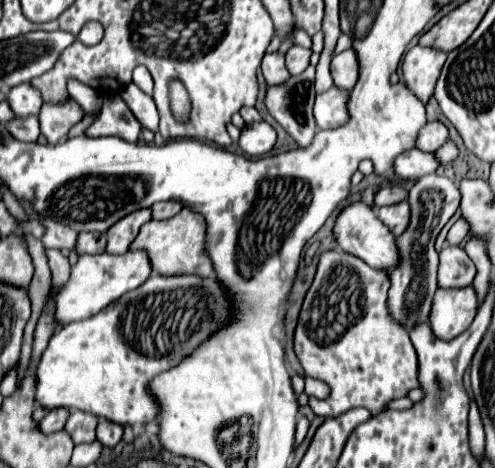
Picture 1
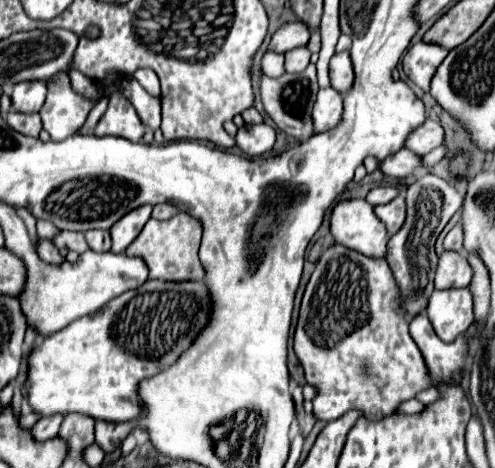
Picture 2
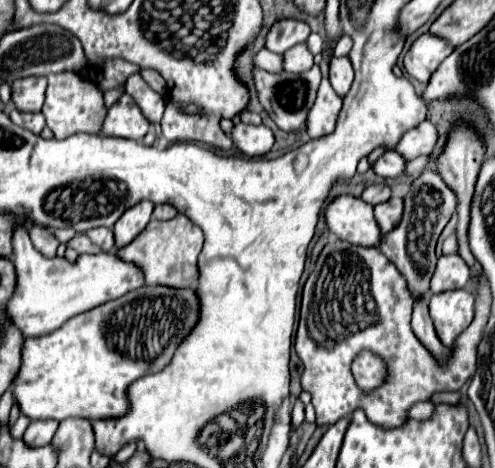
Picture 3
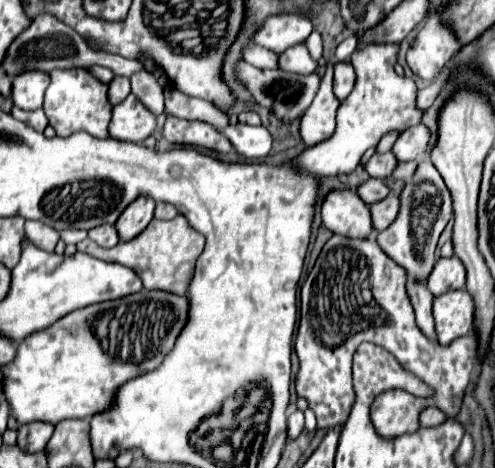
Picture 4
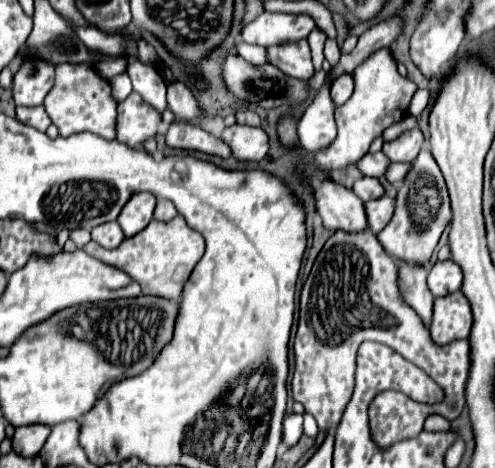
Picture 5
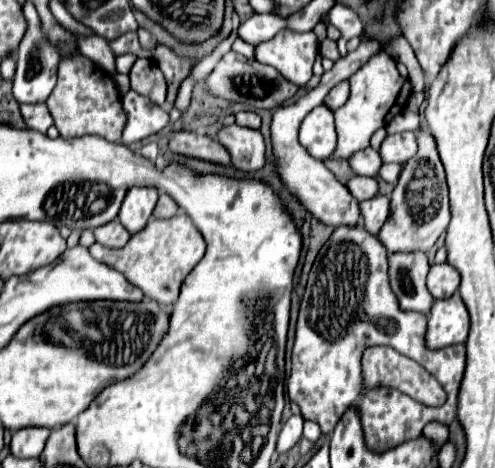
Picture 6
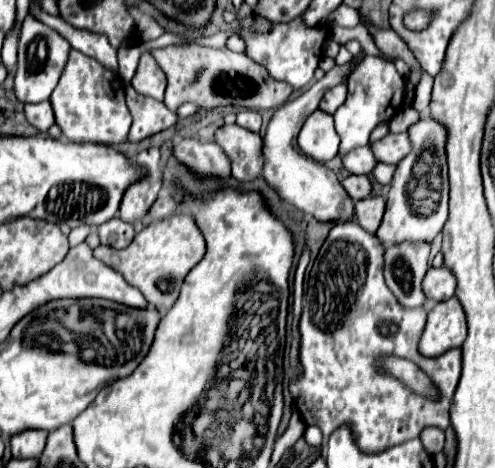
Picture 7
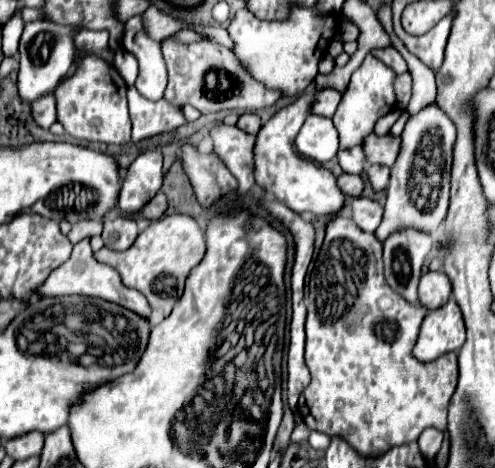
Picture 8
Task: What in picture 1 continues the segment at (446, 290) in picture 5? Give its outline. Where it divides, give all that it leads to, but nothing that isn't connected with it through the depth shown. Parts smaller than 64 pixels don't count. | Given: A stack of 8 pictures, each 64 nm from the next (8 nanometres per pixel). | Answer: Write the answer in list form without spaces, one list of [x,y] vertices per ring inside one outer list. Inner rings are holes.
[[[446,246],[440,252],[440,266],[438,266],[438,286],[440,288],[470,286],[474,276],[476,276],[476,268],[462,248]]]

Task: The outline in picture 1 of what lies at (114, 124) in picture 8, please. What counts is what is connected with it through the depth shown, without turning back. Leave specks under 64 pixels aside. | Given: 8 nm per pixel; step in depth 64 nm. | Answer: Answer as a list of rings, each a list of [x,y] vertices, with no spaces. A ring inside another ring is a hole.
[[[68,98],[62,104],[50,104],[50,102],[42,104],[38,118],[40,118],[40,130],[48,138],[48,144],[56,144],[64,140],[68,136],[68,130],[84,118],[84,110],[74,98]]]

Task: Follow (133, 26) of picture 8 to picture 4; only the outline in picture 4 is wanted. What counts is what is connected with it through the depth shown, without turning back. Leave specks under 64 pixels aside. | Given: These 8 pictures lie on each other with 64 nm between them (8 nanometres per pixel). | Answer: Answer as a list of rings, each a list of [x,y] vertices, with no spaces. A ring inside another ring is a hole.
[[[138,70],[132,74],[132,94],[156,116],[164,112],[164,90],[158,84],[156,76],[148,70]]]

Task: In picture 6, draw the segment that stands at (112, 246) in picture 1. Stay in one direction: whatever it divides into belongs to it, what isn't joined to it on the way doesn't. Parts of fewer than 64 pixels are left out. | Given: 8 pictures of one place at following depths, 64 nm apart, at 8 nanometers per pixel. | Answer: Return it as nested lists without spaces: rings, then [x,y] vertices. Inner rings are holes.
[[[136,186],[130,188],[118,212],[118,220],[128,228],[128,232],[132,234],[140,232],[146,226],[156,200],[158,200],[156,188],[136,188]]]

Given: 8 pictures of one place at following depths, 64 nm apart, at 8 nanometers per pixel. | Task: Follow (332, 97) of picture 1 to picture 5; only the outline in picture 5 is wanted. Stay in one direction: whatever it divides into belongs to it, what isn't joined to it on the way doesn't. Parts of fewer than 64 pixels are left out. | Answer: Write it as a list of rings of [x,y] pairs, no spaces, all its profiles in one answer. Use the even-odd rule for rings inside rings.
[[[327,39],[324,45],[324,56],[326,60],[330,60],[330,64],[334,66],[340,58],[340,50],[335,39]],[[322,86],[322,92],[310,102],[306,112],[298,122],[298,138],[304,150],[312,156],[332,144],[336,138],[336,124],[334,124],[334,104],[330,98],[330,88]]]

